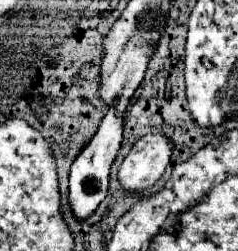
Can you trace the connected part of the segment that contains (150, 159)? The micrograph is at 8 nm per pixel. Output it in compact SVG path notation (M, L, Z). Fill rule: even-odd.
M147 134L139 138L119 168L119 186L133 192L151 188L165 172L171 148L173 144L161 134Z

